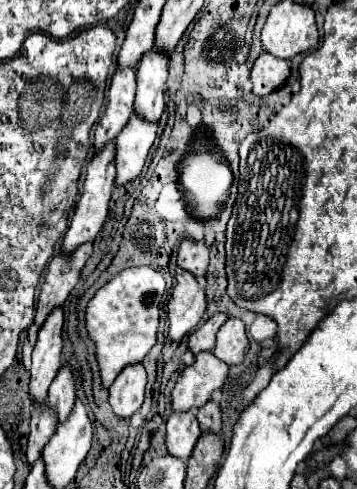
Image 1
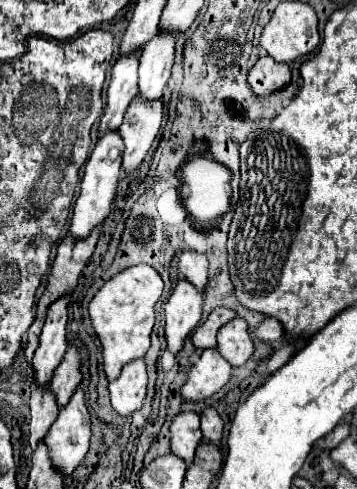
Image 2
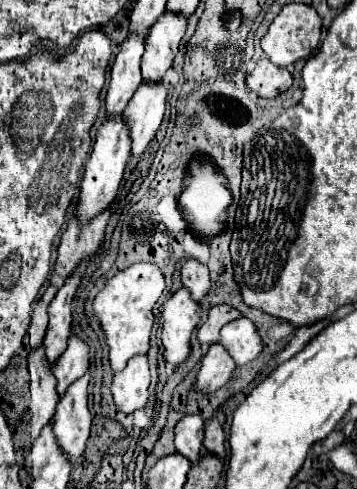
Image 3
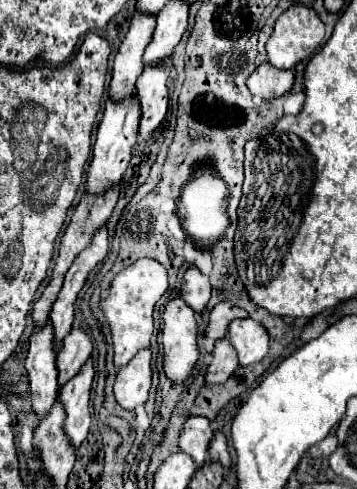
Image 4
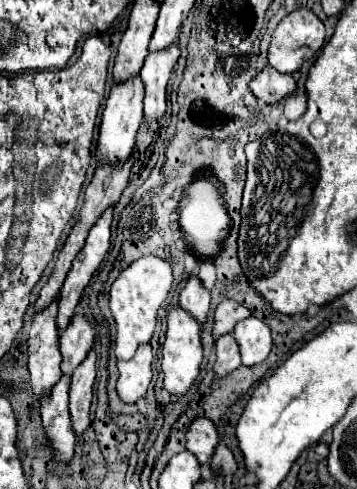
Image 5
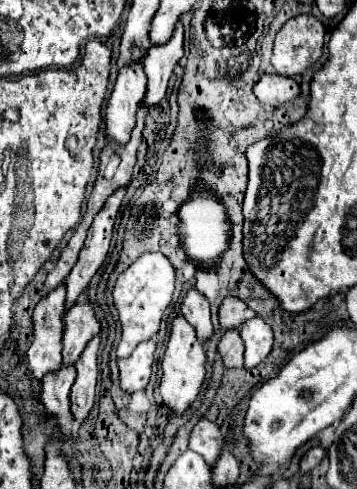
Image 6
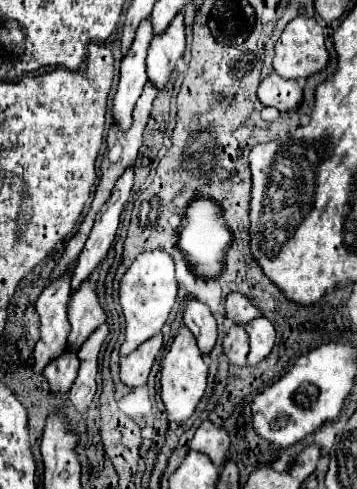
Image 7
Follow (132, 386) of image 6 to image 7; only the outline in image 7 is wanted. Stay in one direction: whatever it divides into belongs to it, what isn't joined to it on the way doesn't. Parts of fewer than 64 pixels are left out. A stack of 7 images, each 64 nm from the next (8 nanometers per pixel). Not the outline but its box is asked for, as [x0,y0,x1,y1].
[120,334,162,388]

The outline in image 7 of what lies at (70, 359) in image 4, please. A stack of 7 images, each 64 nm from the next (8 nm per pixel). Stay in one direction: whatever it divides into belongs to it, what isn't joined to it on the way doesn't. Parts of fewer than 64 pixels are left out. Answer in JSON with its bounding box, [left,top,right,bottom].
[68,280,106,352]

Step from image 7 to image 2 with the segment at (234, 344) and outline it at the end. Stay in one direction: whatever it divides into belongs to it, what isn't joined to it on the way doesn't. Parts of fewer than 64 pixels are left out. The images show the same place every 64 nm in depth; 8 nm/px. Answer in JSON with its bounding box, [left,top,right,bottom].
[180,348,232,402]

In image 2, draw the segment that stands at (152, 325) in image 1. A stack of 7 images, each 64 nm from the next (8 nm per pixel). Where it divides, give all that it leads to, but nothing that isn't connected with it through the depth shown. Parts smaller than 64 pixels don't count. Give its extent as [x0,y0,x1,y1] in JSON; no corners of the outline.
[88,264,164,382]

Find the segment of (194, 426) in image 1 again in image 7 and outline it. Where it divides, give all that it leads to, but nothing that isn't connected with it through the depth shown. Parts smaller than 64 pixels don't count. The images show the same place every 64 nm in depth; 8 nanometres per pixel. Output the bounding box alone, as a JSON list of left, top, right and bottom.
[190,420,230,468]

